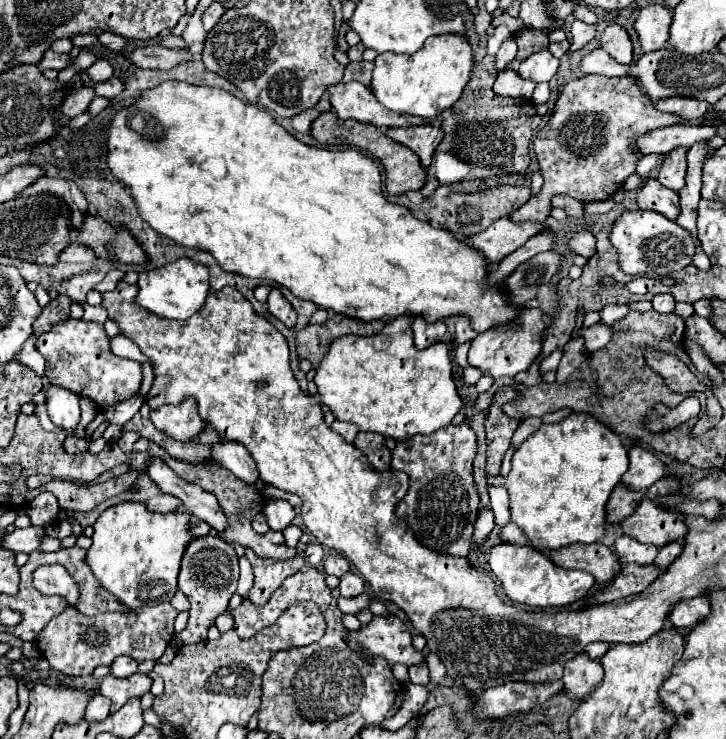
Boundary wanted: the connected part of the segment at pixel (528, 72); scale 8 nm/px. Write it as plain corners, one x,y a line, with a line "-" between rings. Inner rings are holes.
540,50
520,64
518,74
522,78
530,78
536,82
550,82
550,78
556,74
558,66
560,66
558,58
554,58
548,50

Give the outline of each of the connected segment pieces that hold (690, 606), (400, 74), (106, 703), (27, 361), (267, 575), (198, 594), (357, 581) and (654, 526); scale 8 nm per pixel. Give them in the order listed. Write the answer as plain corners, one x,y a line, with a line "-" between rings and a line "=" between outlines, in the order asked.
696,596
674,604
672,610
668,612
668,620
672,622
674,628
692,628
708,614
710,614
710,602
704,600
704,596
=
432,36
412,56
382,52
376,58
372,90
374,96
394,112
408,112
420,118
436,118
462,94
472,72
472,46
464,36
=
96,694
86,708
86,720
90,722
100,722
110,714
110,700
104,698
102,694
=
32,336
26,344
24,350
20,352
20,364
32,368
38,376
44,376
44,358
40,356
40,352
36,350
36,336
=
246,548
246,558
254,568
254,584
248,592
248,600
256,606
262,606
270,600
272,592
292,574
296,574
304,566
304,558
296,556
292,560
270,560
258,558
250,548
=
208,534
204,538
194,538
190,546
184,552
182,558
182,568
178,576
178,588
182,594
190,600
190,620
186,630
178,632
174,636
176,646
184,644
194,644
206,638
208,626
214,624
216,616
228,610
228,602
232,594
236,592
236,582
238,582
238,556
234,552
234,546
222,540
216,534
=
348,572
348,574
344,574
340,578
340,594
344,598
354,598
354,596
358,596
362,592
364,592
364,582
354,572
=
666,476
648,488
634,514
622,520
622,532
638,542
654,544
658,548
666,546
668,542
682,540
688,532
686,524
676,518
676,512
658,504
660,496
676,492
676,488
680,488
678,476

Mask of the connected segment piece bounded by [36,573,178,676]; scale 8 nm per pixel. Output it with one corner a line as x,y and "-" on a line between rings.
68,573
68,603
70,606
50,620
50,624
38,634
36,646
50,666
68,676
86,676
96,666
110,666
118,656
130,656
136,662
158,660
168,648
174,636
174,620
178,612
170,602
162,602
150,608
140,608
130,614
108,612
100,616
82,616
74,607
78,599
78,586

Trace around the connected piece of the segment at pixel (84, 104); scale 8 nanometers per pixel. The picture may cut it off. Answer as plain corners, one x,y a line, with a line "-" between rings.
83,86
80,90
77,90
76,93
66,96
61,110
65,116
73,119
88,108
95,96
96,94
92,87

